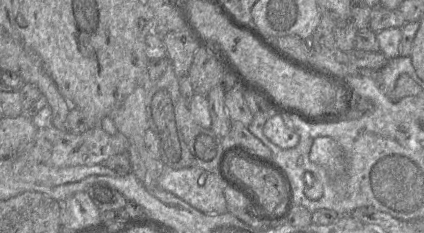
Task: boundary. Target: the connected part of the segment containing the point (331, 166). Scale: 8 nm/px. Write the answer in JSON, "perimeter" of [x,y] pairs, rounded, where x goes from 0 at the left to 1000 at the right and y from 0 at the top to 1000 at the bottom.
{"perimeter":[[[748,588],[731,639],[733,695],[759,712],[781,773],[802,764],[816,738],[816,678],[797,614],[778,588]]]}

